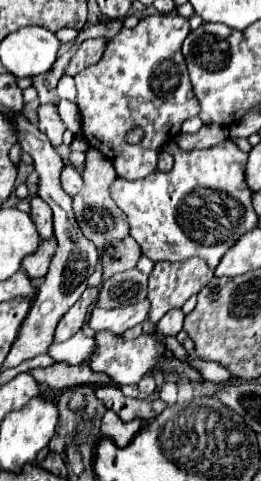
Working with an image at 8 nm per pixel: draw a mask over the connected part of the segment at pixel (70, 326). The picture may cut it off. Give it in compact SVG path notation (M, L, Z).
M88 287L82 297L76 301L76 305L70 307L70 311L62 317L62 321L58 323L58 329L56 329L56 335L54 335L54 341L66 341L70 339L74 333L78 333L82 327L84 327L84 321L86 321L86 311L88 307L94 303L94 299L98 297L98 289L96 287Z

